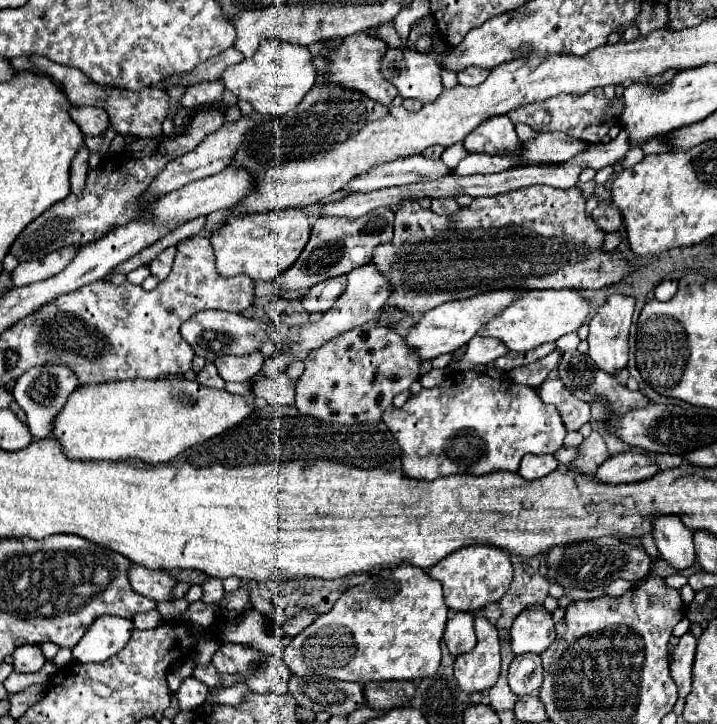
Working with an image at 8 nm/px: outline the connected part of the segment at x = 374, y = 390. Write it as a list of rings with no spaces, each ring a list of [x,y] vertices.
[[[378,323],[350,329],[344,337],[328,341],[304,359],[304,373],[296,385],[296,407],[304,415],[342,425],[376,421],[392,399],[420,379],[420,361],[408,353],[404,339]]]

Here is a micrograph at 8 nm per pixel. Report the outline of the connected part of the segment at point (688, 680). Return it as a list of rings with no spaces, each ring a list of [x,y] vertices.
[[[686,633],[684,637],[680,637],[680,643],[670,657],[670,673],[672,673],[672,679],[678,685],[680,697],[686,697],[692,689],[694,653],[696,653],[696,637]]]

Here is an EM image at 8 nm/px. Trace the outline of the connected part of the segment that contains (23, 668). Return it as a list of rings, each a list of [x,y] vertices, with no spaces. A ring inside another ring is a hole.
[[[20,645],[12,653],[12,657],[14,657],[14,671],[20,671],[20,673],[36,673],[46,663],[40,647],[36,645]]]

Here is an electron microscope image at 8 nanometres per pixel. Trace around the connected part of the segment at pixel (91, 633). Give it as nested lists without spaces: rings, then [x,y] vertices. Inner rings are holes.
[[[116,615],[98,617],[92,627],[84,633],[78,645],[72,649],[74,661],[80,663],[100,663],[116,655],[120,649],[126,647],[132,635],[132,621]]]

